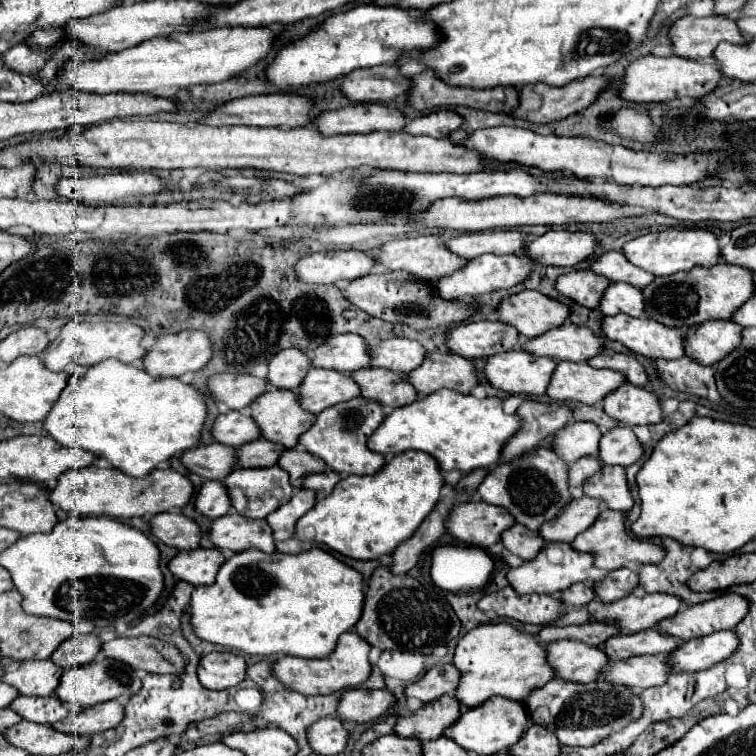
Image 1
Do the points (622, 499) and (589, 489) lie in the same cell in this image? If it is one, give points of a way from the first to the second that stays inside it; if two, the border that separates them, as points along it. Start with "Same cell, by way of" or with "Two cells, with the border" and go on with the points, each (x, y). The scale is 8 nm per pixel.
Same cell, by way of (607, 492)

